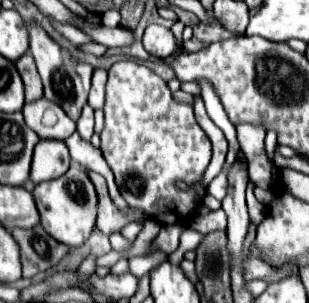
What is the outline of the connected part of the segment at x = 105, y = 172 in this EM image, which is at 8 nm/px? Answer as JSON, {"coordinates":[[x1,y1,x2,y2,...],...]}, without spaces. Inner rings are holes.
{"coordinates":[[76,132,66,140,66,146,70,148,70,156,72,156,72,160,76,160,78,164,82,164,82,166,84,166,84,168,88,168,88,170,94,170,94,172,102,174,102,176,106,178,108,188,116,186,116,184,114,184,112,170,110,170,110,168,108,168,108,164,104,162,102,152,100,152,98,148,94,148,90,142,82,140]]}

